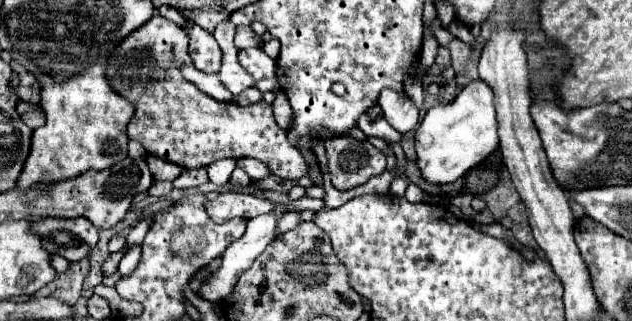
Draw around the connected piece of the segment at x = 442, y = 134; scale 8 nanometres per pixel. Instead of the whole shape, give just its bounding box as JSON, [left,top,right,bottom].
[415,80,499,184]

